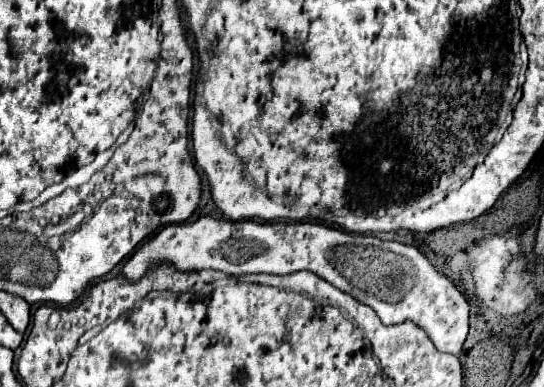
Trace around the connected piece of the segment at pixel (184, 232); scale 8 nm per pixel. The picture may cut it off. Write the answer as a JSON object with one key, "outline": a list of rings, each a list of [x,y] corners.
{"outline":[[[201,216],[197,222],[183,222],[165,226],[155,238],[151,238],[143,248],[131,256],[131,260],[123,266],[123,272],[129,280],[139,280],[151,266],[157,262],[173,262],[179,270],[221,270],[229,276],[239,274],[293,274],[299,270],[309,270],[321,276],[323,280],[331,282],[345,294],[351,294],[359,302],[371,306],[383,324],[401,324],[405,320],[415,322],[421,326],[433,340],[439,352],[449,352],[459,356],[463,342],[467,338],[467,318],[469,318],[469,304],[465,296],[457,290],[457,286],[437,272],[431,262],[415,248],[399,242],[383,242],[375,236],[343,232],[337,228],[329,228],[317,222],[255,222],[255,220],[217,220],[211,216]]]}

